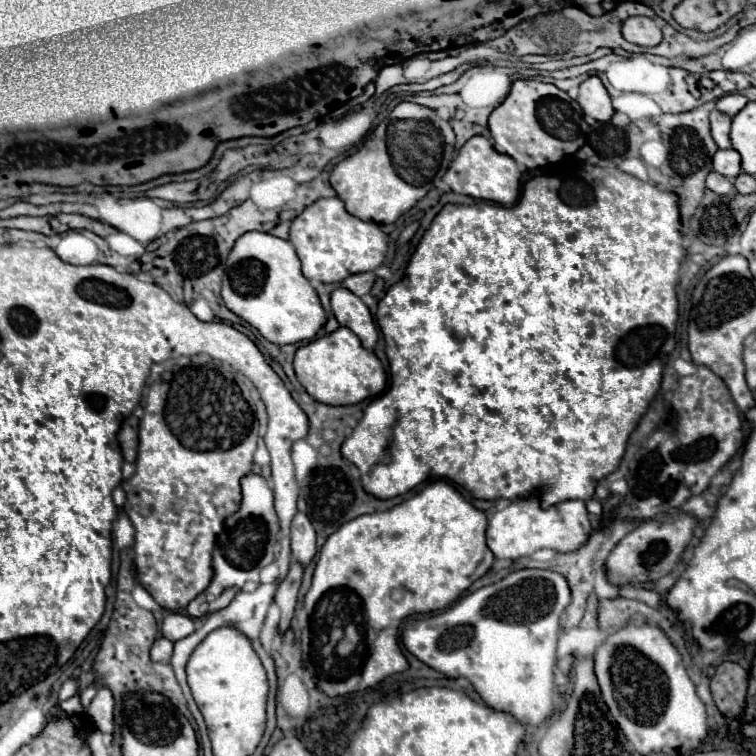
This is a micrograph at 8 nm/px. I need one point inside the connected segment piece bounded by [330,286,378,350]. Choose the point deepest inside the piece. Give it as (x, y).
(350, 311)

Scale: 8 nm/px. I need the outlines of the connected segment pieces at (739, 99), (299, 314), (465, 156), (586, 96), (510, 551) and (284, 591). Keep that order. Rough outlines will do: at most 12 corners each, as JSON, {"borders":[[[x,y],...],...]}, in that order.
{"borders":[[[724,94],[716,108],[736,116],[748,98],[742,94]],[[242,234],[226,308],[274,344],[326,322],[288,240]],[[472,136],[444,182],[452,192],[514,204],[520,170]],[[598,76],[580,84],[576,102],[584,114],[608,122],[614,114]],[[538,494],[487,511],[496,558],[576,550],[590,534],[582,500],[542,508]],[[290,564],[288,576],[276,590],[276,604],[282,610],[280,632],[290,628],[298,588],[302,564]]]}

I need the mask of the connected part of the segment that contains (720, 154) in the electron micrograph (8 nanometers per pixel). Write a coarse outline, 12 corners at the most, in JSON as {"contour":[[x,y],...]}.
{"contour":[[734,148],[718,150],[712,158],[714,170],[734,180],[740,154]]}

